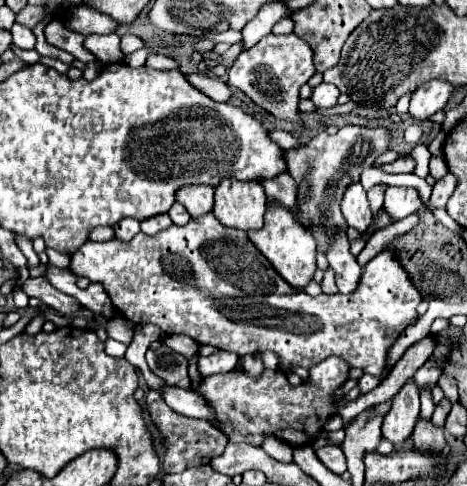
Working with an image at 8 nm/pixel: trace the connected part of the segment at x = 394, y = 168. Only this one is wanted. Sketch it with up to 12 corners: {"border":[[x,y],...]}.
{"border":[[411,157],[384,164],[380,168],[389,174],[412,173],[415,161]]}

